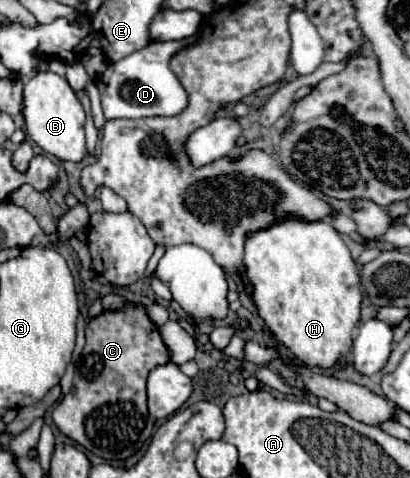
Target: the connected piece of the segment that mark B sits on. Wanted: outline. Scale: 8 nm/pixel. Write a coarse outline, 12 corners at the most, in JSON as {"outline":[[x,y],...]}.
{"outline":[[63,76],[25,82],[31,140],[61,162],[81,162],[85,110]]}

